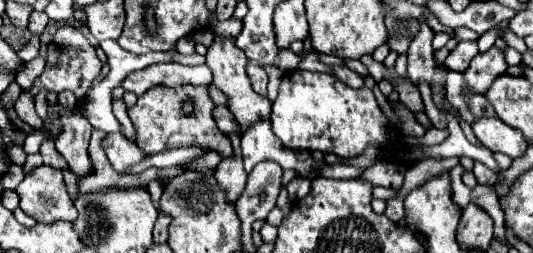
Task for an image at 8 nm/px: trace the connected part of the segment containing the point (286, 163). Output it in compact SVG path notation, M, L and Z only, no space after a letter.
M255 122L245 134L241 134L241 154L247 172L251 172L251 168L263 160L273 160L283 168L293 168L301 177L310 180L319 176L317 166L325 164L325 161L317 161L312 157L307 162L299 162L295 152L285 148L273 134L271 122Z

